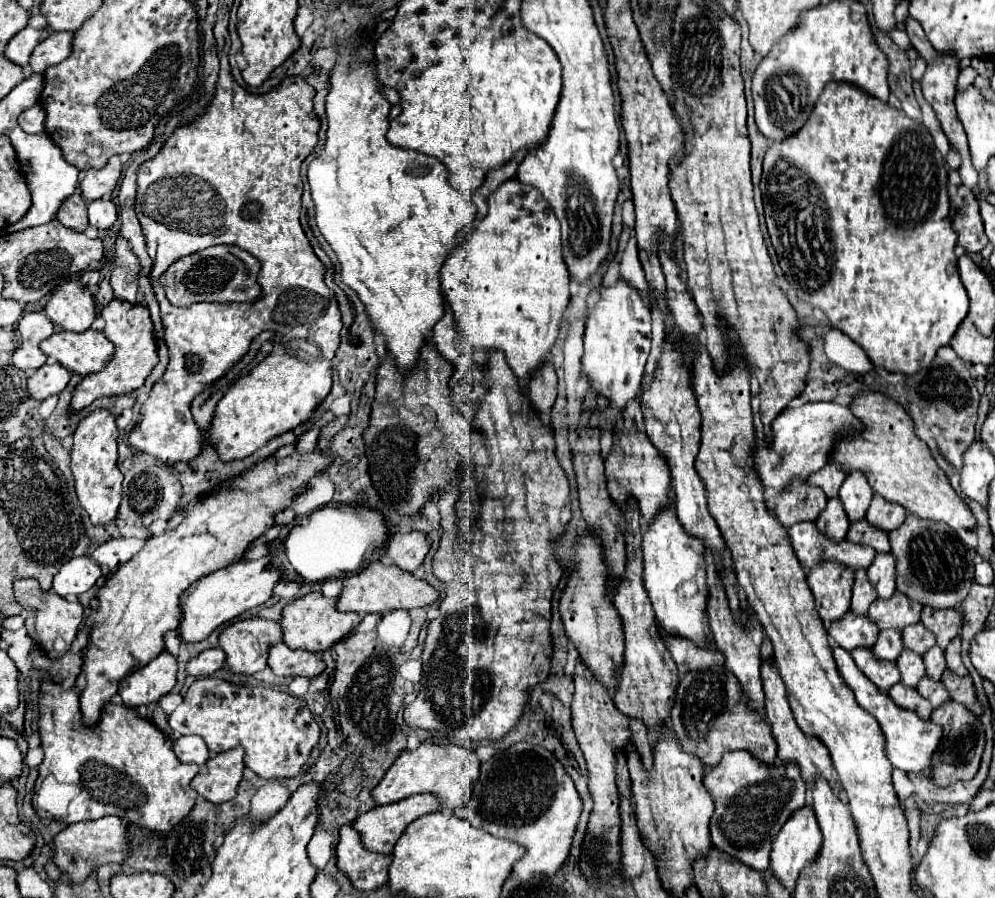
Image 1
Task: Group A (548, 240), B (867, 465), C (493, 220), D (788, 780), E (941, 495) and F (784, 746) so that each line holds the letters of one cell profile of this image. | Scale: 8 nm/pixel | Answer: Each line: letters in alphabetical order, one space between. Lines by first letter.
A C
B E
D
F

